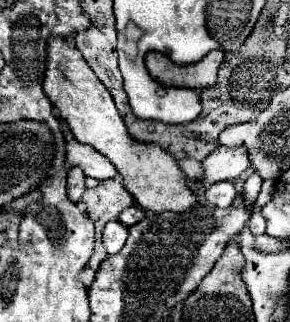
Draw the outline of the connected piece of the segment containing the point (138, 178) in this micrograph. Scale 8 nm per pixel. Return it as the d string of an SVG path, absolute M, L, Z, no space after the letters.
M49 37L47 41L47 69L43 79L43 93L57 107L59 115L69 123L75 139L79 143L91 145L115 165L117 173L123 179L123 187L135 197L139 207L151 213L185 213L187 209L199 207L199 201L189 189L187 177L175 157L171 157L159 145L143 145L129 137L127 127L113 99L109 97L109 91L91 71L81 51L63 37Z

